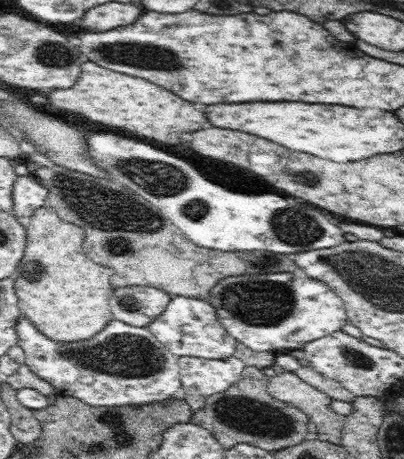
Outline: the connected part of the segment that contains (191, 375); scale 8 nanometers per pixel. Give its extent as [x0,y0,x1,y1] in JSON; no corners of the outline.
[179,356,247,411]

